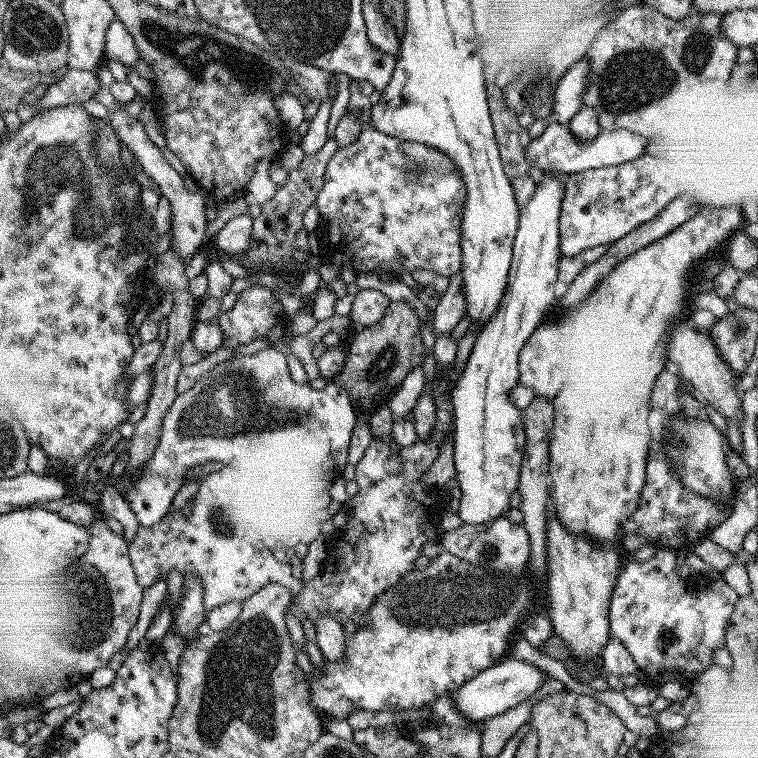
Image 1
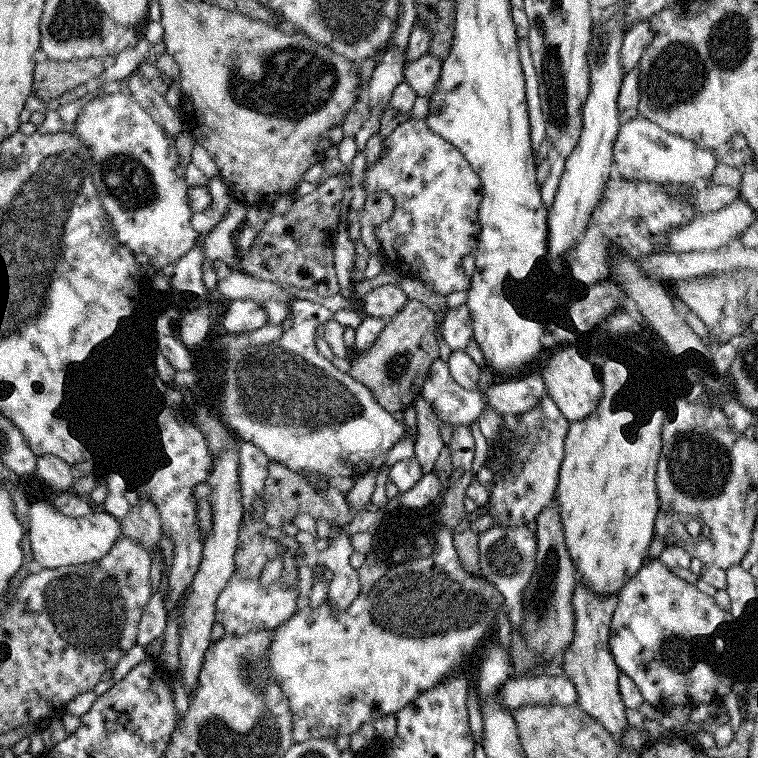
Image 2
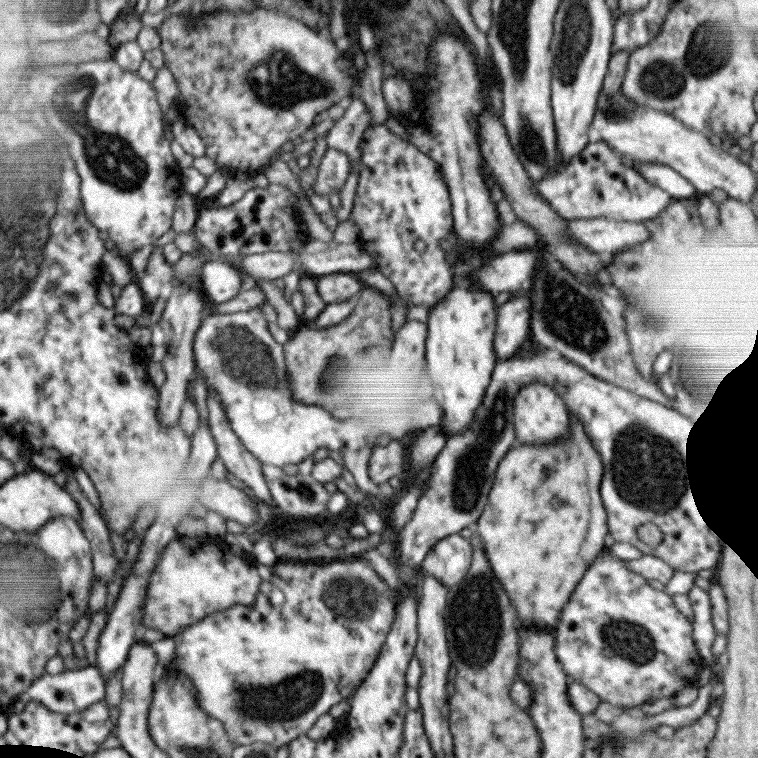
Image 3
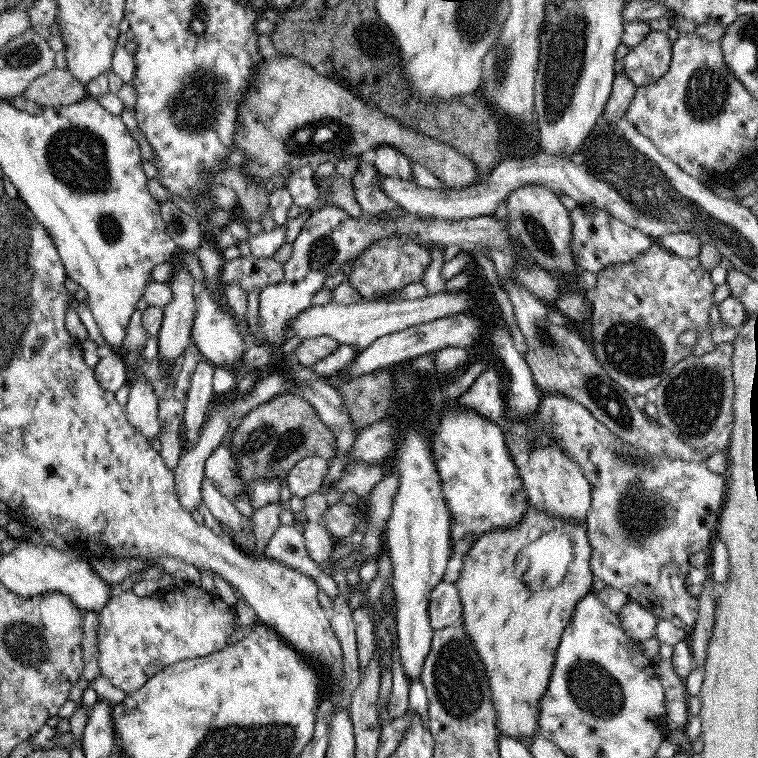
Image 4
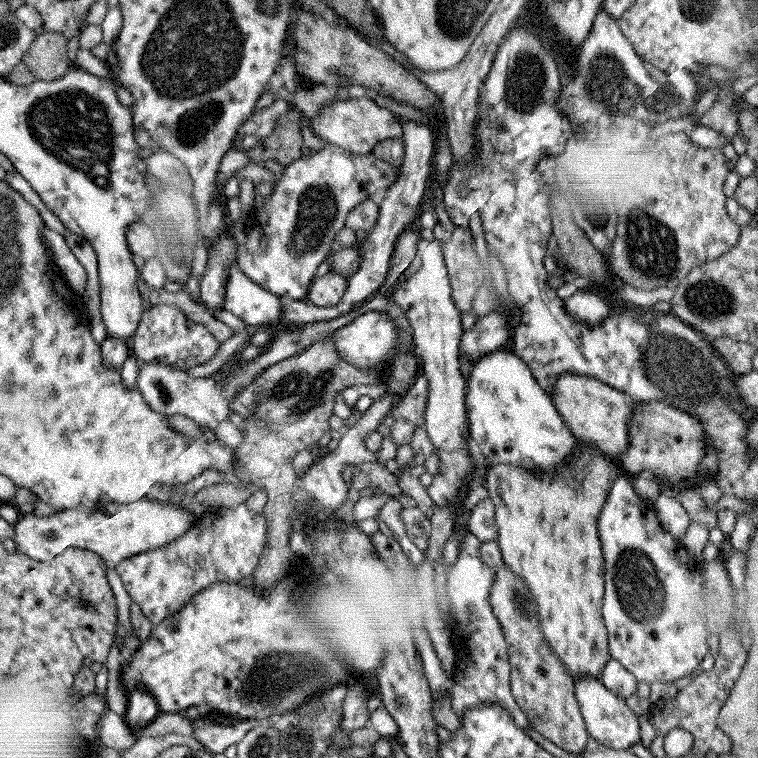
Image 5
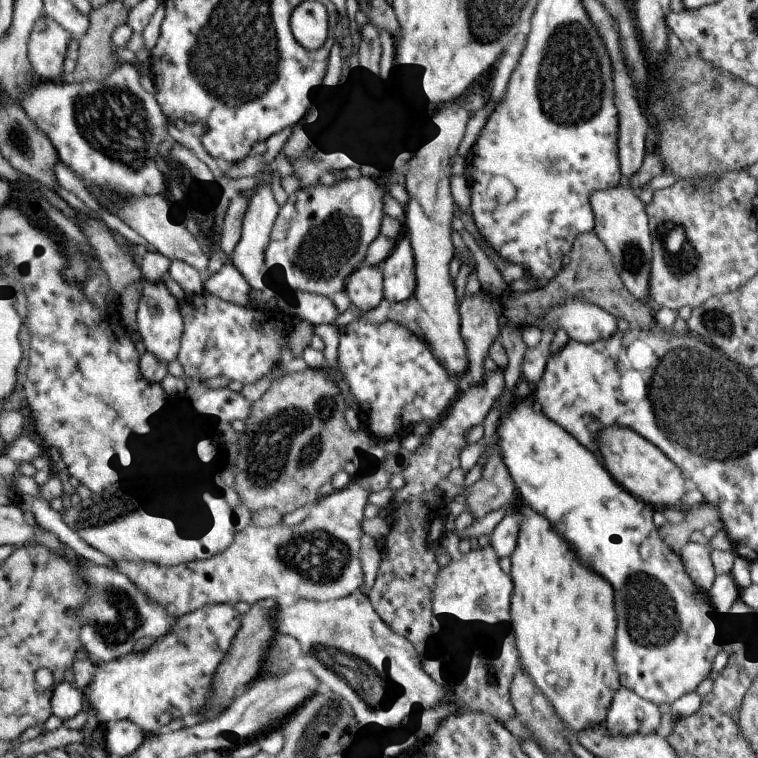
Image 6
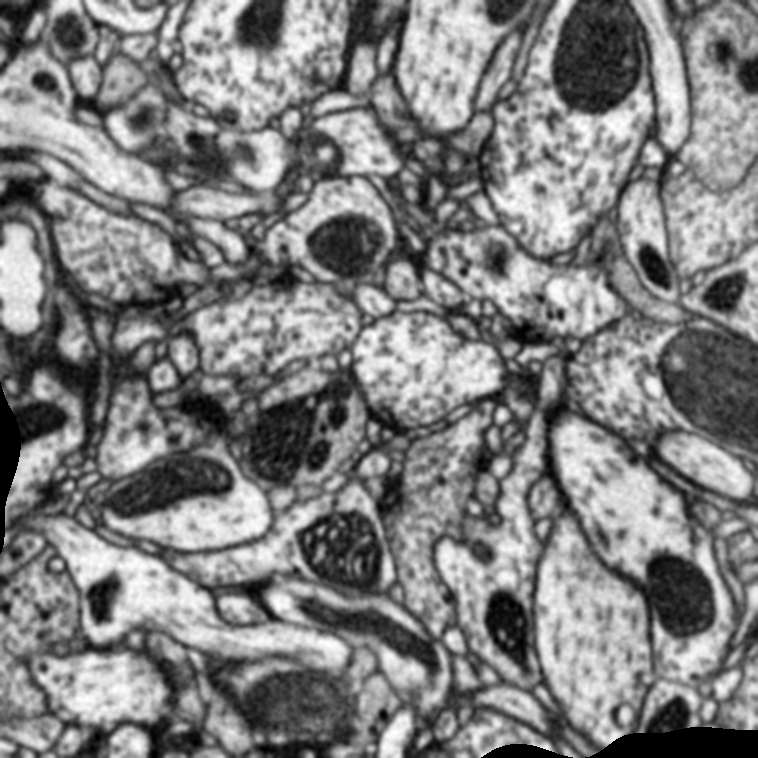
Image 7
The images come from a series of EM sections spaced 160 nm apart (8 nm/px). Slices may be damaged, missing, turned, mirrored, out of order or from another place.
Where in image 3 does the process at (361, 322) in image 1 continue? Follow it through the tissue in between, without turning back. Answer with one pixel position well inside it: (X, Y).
(341, 287)

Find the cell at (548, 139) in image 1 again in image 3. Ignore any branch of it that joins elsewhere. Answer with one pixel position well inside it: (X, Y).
(664, 178)

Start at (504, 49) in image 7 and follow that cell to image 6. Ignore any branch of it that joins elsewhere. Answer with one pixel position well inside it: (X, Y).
(431, 315)

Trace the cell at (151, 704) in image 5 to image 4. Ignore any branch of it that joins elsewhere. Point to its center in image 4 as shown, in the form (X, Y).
(97, 741)

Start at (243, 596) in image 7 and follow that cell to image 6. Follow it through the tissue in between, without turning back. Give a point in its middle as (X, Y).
(172, 680)

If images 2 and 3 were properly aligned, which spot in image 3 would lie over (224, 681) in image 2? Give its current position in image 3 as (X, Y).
(178, 673)

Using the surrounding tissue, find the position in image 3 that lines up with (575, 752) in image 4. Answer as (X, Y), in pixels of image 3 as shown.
(598, 694)

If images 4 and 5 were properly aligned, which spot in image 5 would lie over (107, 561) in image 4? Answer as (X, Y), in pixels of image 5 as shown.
(144, 505)

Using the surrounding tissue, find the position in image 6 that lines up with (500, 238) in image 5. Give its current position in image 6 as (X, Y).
(517, 264)

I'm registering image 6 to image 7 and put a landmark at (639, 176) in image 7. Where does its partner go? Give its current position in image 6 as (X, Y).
(621, 194)

